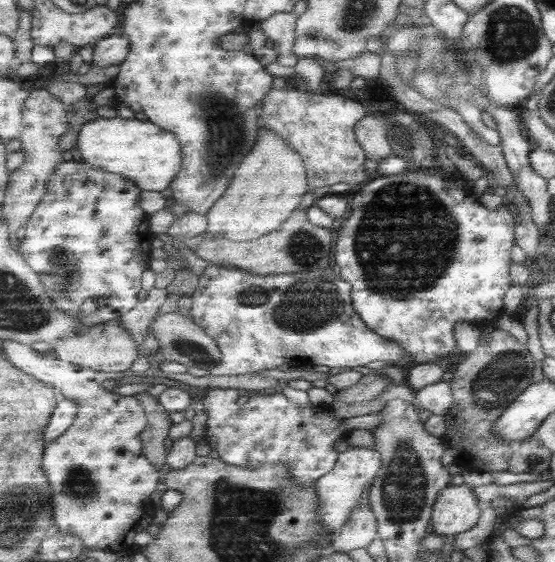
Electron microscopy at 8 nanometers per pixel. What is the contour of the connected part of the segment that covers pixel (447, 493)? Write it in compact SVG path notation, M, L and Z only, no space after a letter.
M451 485L440 494L434 513L433 531L459 536L477 525L478 499L470 486Z

